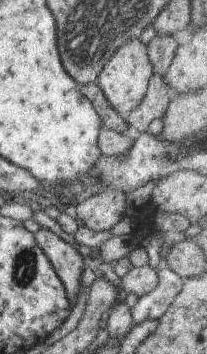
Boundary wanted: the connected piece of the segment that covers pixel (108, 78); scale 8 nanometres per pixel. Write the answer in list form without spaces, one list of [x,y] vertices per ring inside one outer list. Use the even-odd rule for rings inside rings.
[[[133,38],[129,42],[123,42],[113,52],[113,56],[101,68],[96,83],[101,92],[103,92],[109,106],[120,115],[126,116],[141,102],[141,98],[145,96],[152,72],[153,70],[147,57],[145,44],[142,44],[138,38]]]

